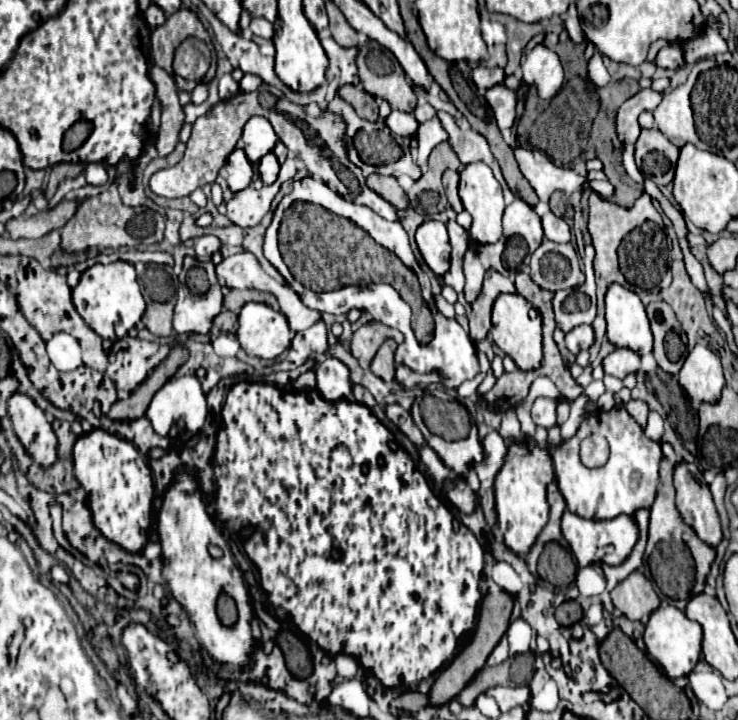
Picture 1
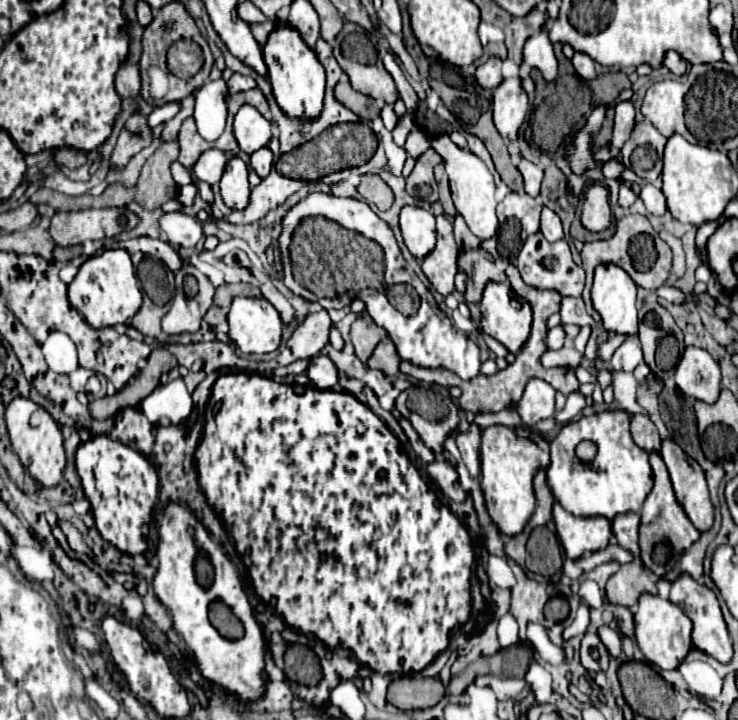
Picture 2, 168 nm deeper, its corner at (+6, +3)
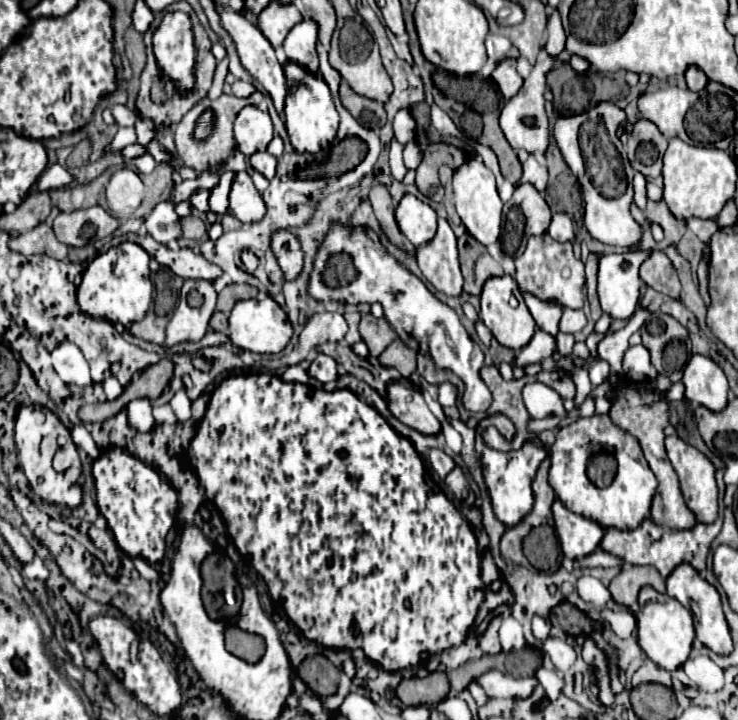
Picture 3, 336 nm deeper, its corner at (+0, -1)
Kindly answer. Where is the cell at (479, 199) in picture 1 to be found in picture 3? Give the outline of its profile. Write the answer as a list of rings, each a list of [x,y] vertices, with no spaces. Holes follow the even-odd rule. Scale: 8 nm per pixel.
[[[469,158],[467,164],[459,166],[453,176],[453,192],[455,192],[455,208],[457,214],[461,216],[465,228],[469,230],[471,236],[475,236],[481,244],[489,246],[499,240],[501,234],[501,208],[503,202],[497,194],[495,188],[495,176],[487,166],[481,162],[481,158]]]

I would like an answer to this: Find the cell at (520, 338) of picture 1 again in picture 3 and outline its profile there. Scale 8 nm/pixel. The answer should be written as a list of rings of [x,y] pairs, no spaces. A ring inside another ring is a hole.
[[[505,274],[501,278],[489,278],[485,282],[483,294],[481,294],[481,320],[485,322],[485,326],[491,330],[491,334],[495,336],[495,340],[499,344],[519,352],[533,338],[535,320],[533,320],[533,316],[531,316],[527,306],[519,306],[519,308],[509,306],[509,298],[513,296],[515,290],[517,290],[517,282],[509,274]]]

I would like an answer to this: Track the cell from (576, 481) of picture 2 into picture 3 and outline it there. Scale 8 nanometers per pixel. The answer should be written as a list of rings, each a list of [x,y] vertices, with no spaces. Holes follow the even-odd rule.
[[[607,414],[581,418],[573,424],[563,426],[557,432],[555,444],[549,448],[549,458],[551,458],[549,482],[557,498],[571,512],[595,520],[603,528],[621,528],[621,530],[637,528],[647,518],[651,498],[657,490],[655,474],[651,472],[637,438],[621,430],[617,424],[613,424]]]

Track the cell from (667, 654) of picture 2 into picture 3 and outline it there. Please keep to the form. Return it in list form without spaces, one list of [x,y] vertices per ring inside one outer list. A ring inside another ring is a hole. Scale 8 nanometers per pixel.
[[[645,586],[639,594],[639,610],[635,618],[637,618],[639,646],[643,648],[643,652],[663,670],[671,672],[681,668],[691,652],[691,644],[695,638],[691,612],[685,606],[681,606],[675,598],[667,594],[659,594],[657,590]]]

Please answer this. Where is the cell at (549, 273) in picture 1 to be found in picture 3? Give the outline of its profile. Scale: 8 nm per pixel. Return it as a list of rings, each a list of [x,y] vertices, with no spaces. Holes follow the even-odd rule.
[[[549,234],[531,236],[527,248],[515,260],[517,274],[515,280],[521,290],[535,294],[539,300],[555,300],[563,308],[583,308],[585,304],[585,268],[583,262],[573,256],[571,242],[555,242]]]

